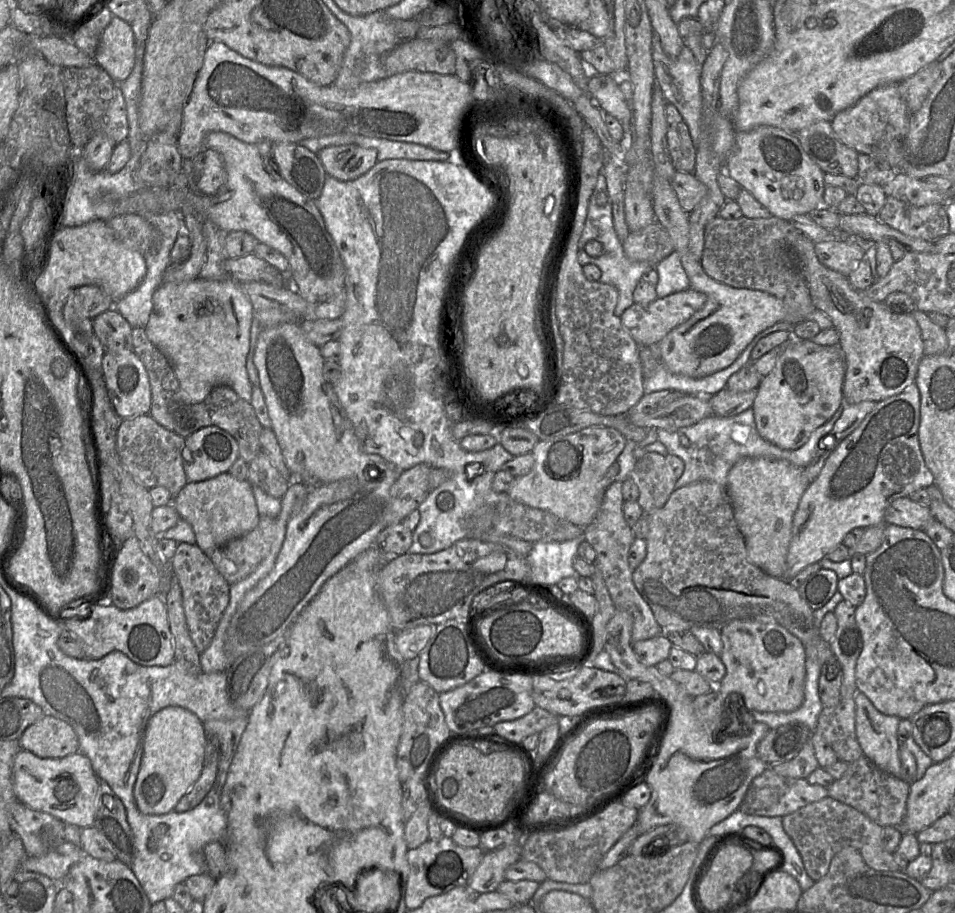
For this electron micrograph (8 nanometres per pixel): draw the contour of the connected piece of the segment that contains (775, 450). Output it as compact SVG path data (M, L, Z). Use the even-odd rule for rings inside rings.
M843 398L841 406L835 414L814 430L804 445L795 450L781 449L759 435L752 407L732 417L711 415L694 425L673 431L657 429L657 440L664 444L668 454L677 456L684 462L684 470L676 482L675 489L702 480L713 481L727 487L727 477L730 469L737 461L745 457L781 459L801 468L807 466L815 456L819 441L833 429L846 405L847 403Z

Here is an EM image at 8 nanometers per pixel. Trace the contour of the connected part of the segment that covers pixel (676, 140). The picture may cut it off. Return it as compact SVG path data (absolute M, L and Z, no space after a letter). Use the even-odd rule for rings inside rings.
M667 103L665 107L667 122L667 147L672 164L677 172L693 173L695 169L696 145L689 128L677 108Z

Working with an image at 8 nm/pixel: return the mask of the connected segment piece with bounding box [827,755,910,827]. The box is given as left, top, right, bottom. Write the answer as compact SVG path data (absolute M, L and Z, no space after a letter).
M862 755L856 761L849 763L844 775L834 780L827 789L829 797L852 806L880 826L900 827L906 814L910 783L879 769Z

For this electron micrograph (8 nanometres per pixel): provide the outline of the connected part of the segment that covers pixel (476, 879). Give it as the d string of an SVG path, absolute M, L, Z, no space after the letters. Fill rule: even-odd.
M522 843L502 846L493 851L485 851L481 863L469 879L467 887L477 893L497 890L505 880L506 869L521 858Z

